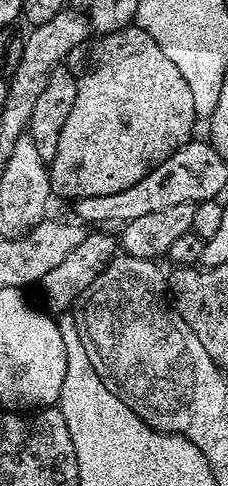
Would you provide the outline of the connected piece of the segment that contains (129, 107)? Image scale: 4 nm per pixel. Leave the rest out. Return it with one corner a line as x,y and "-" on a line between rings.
130,26
98,35
96,39
88,45
85,69
77,76
75,106
71,106
67,122
63,122
55,158
47,164
52,195
66,196
70,202
99,194
119,194
119,190
135,186
139,178
189,143
194,135
193,123
199,120
195,114
195,98
191,98
187,81
183,74
179,74
175,62
171,62
171,58
159,50
159,42
155,42
151,34
139,26

